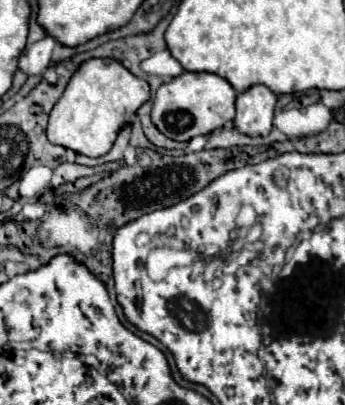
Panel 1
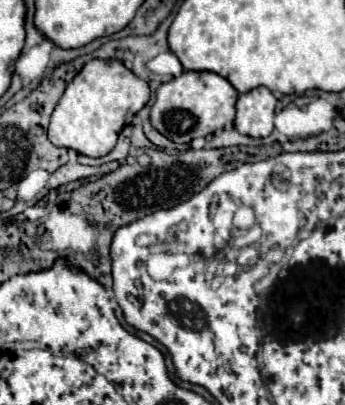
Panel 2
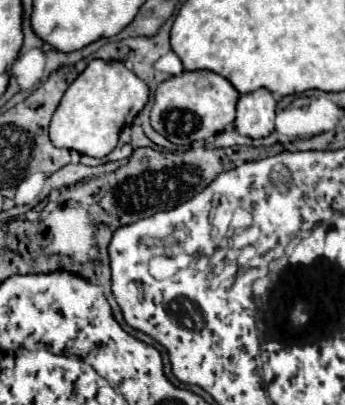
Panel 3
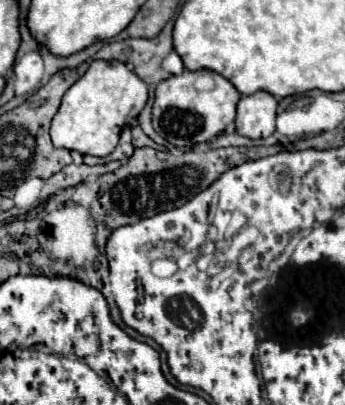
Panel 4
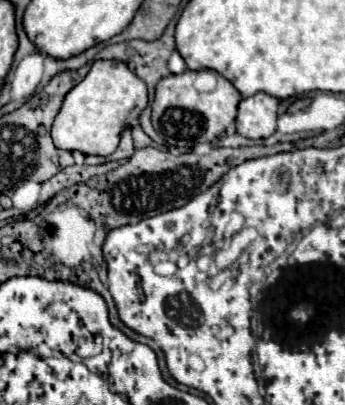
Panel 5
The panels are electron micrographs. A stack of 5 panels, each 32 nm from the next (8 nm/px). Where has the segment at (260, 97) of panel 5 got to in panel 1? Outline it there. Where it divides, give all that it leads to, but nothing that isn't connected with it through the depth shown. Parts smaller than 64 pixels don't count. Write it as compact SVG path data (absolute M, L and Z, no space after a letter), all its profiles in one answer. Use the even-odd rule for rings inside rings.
M252 86L238 94L234 126L246 136L268 136L272 130L276 96L266 86Z

